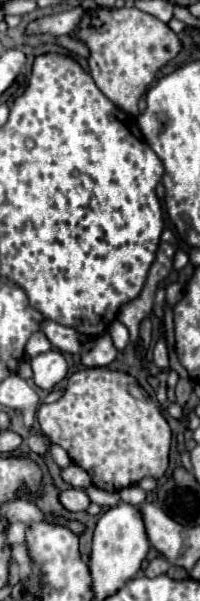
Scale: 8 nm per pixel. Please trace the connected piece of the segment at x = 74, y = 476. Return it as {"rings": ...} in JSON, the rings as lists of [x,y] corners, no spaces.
{"rings":[[[70,462],[66,468],[60,470],[60,474],[62,474],[62,480],[64,480],[66,484],[70,484],[72,488],[82,488],[82,490],[86,490],[86,488],[90,486],[90,476],[88,476],[76,462]]]}

